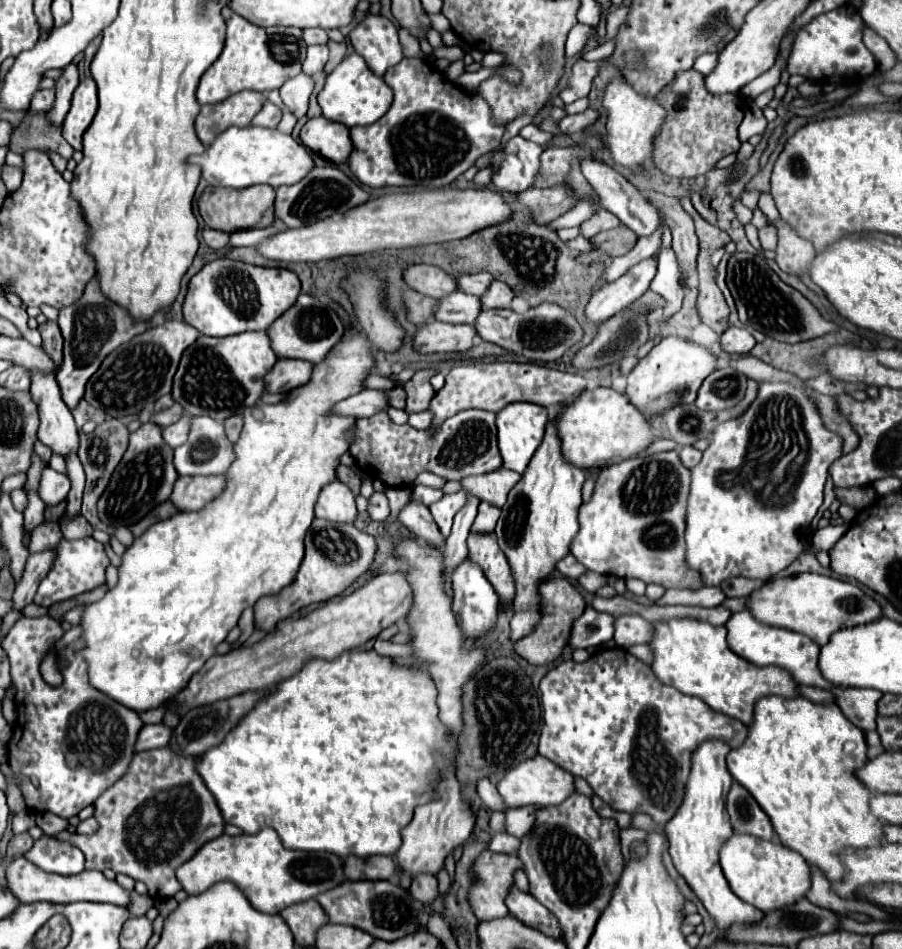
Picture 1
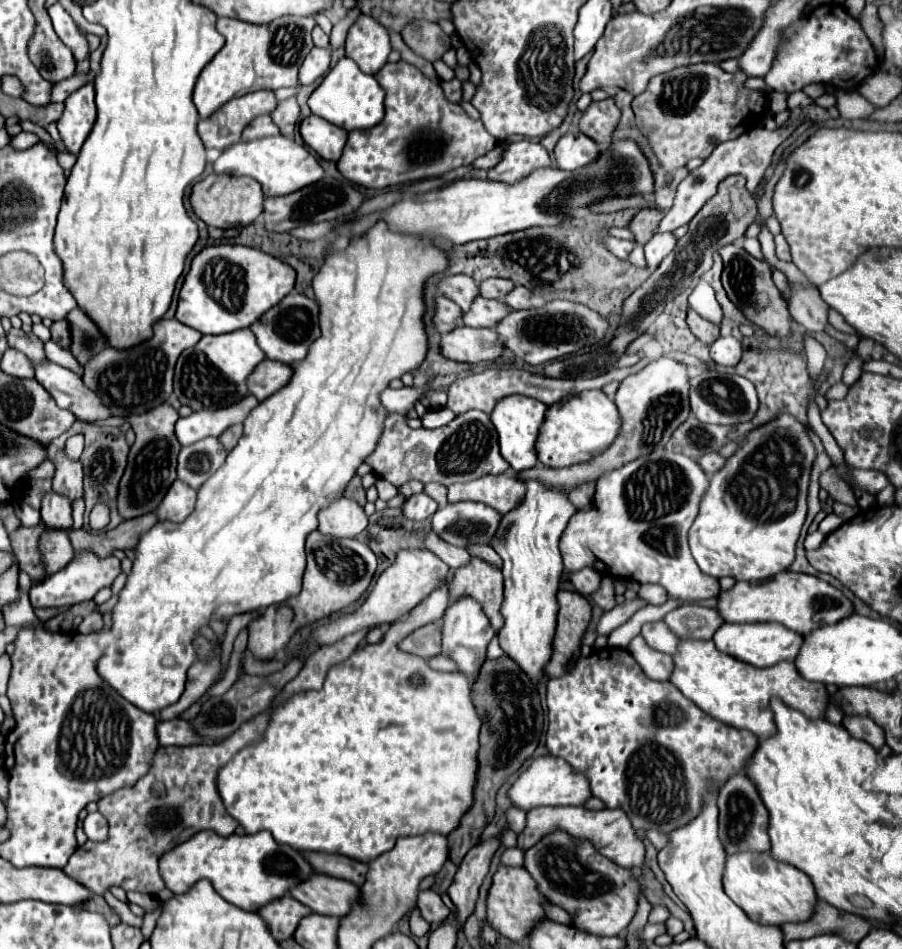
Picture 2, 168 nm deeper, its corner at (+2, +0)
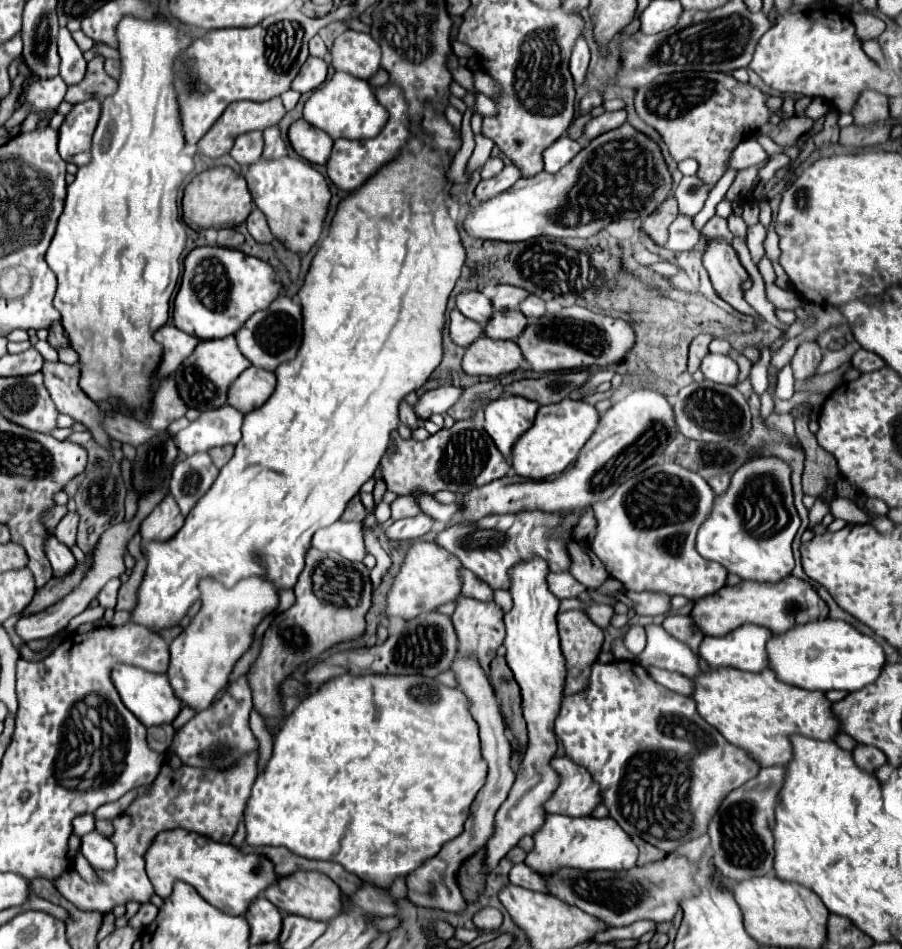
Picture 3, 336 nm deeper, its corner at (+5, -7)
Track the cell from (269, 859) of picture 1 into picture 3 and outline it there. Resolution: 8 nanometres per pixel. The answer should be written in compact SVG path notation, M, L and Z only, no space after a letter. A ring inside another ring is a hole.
M166 830L152 840L146 856L146 874L154 886L154 892L160 898L168 898L172 892L172 884L176 880L188 882L196 888L208 904L214 908L230 914L242 916L250 902L262 894L264 888L272 886L278 876L274 872L274 864L266 860L266 856L258 854L244 854L240 848L232 844L214 842L202 834L186 832L186 830Z

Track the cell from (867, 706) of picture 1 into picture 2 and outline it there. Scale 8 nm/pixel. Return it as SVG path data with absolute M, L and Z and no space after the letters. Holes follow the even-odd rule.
M847 715L845 719L843 719L843 727L853 735L853 737L857 737L857 739L863 739L863 741L867 741L871 747L875 747L875 749L879 749L883 743L885 743L885 739L883 739L883 731L881 731L881 727L879 725L875 725L869 717L865 717L865 715Z

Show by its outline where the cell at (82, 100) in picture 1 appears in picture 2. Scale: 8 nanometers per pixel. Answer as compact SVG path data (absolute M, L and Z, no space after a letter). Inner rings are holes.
M93 83L83 85L65 101L65 111L57 121L61 141L69 153L77 155L95 123L95 89Z

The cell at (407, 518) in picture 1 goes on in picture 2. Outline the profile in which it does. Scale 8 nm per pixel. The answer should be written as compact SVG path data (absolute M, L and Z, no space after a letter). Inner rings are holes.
M429 531L425 535L425 549L429 549L433 555L437 555L441 561L445 561L453 571L459 569L461 565L465 565L465 561L469 561L469 553L463 547L455 547L447 541L443 541L435 531Z

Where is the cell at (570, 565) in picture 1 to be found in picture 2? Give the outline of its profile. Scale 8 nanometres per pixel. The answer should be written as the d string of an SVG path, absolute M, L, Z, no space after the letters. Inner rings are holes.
M583 567L579 571L571 571L569 573L571 585L581 595L591 595L599 587L599 579L601 579L601 575L595 569L589 569L589 567Z

